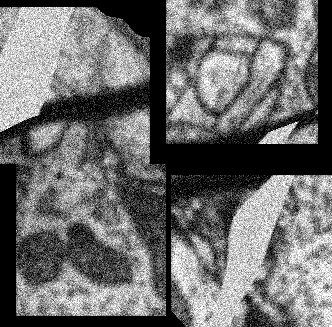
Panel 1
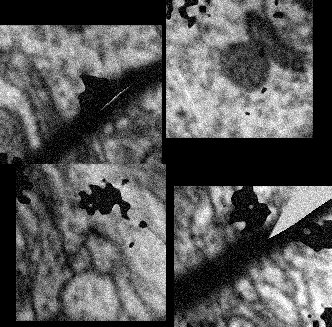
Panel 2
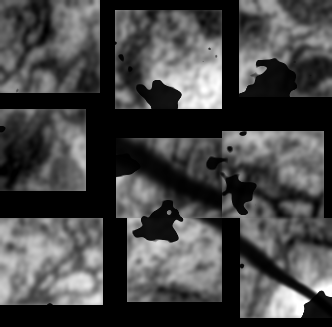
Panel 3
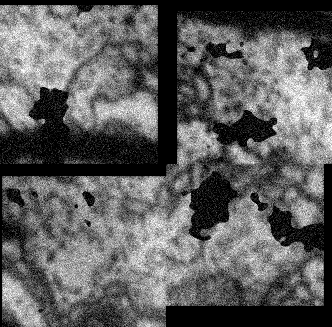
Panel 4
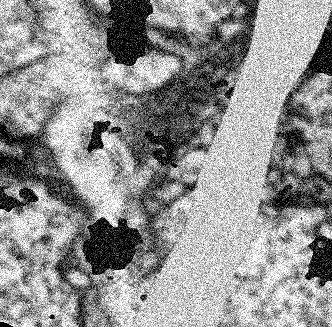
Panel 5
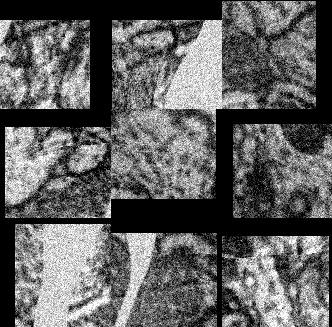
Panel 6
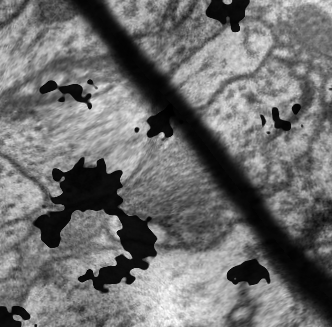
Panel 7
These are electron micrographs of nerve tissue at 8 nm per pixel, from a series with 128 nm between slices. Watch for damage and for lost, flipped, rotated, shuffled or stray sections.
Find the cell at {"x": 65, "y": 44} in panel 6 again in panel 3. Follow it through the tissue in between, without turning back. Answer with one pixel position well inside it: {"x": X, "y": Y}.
{"x": 316, "y": 74}

